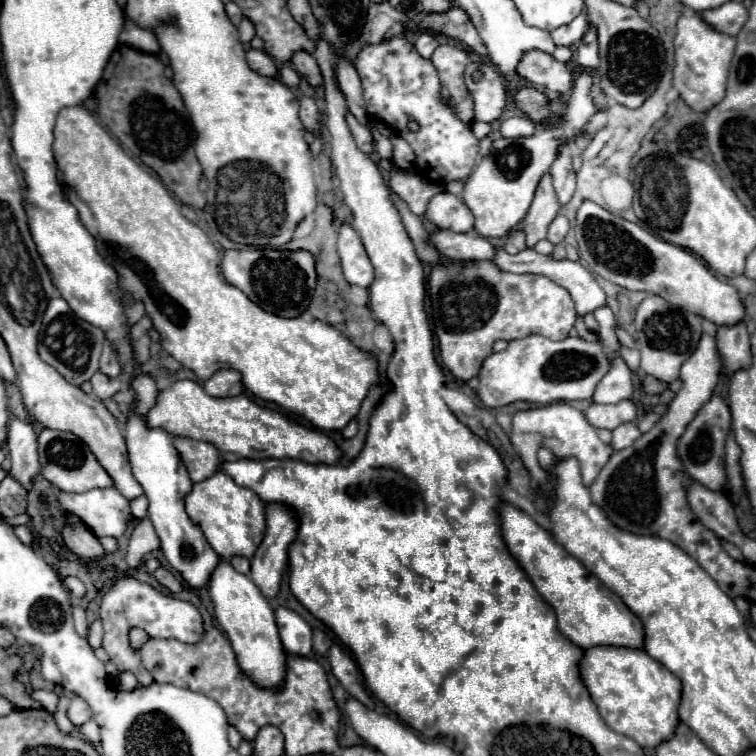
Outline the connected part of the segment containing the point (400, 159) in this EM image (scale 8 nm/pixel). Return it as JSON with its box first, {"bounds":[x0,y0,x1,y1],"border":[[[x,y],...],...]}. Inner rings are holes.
{"bounds":[390,136,414,168],"border":[[[392,136],[390,140],[394,144],[394,160],[396,160],[396,166],[408,168],[408,162],[414,162],[414,150],[400,136]]]}

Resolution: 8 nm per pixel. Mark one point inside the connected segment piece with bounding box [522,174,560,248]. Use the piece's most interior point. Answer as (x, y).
(544, 207)

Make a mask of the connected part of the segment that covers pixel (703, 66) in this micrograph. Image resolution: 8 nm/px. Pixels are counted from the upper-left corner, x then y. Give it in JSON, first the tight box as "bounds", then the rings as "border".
{"bounds":[672,14,736,112],"border":[[[684,14],[678,20],[674,46],[676,46],[676,56],[674,56],[676,66],[674,66],[672,86],[678,90],[680,98],[690,106],[690,110],[708,112],[724,96],[726,78],[736,48],[736,38],[716,32],[696,14]]]}

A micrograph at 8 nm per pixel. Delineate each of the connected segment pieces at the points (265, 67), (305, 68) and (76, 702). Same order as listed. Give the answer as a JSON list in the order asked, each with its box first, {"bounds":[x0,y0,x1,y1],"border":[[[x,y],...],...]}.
[{"bounds":[246,50,278,78],"border":[[[250,50],[250,52],[246,54],[246,60],[248,60],[250,68],[252,68],[254,72],[262,74],[262,76],[274,78],[274,76],[278,74],[278,68],[276,68],[274,60],[272,60],[266,52],[262,52],[262,50]]]},{"bounds":[292,52,322,88],"border":[[[296,52],[294,58],[292,58],[292,66],[294,66],[294,70],[296,70],[300,76],[304,76],[314,88],[316,88],[316,86],[322,86],[322,72],[320,72],[320,66],[318,66],[318,62],[314,60],[312,54],[308,54],[308,52]]]},{"bounds":[68,696,92,726],"border":[[[72,696],[72,704],[68,708],[68,718],[74,726],[82,726],[86,720],[92,718],[90,706],[86,704],[86,700],[82,700],[80,696]]]}]

